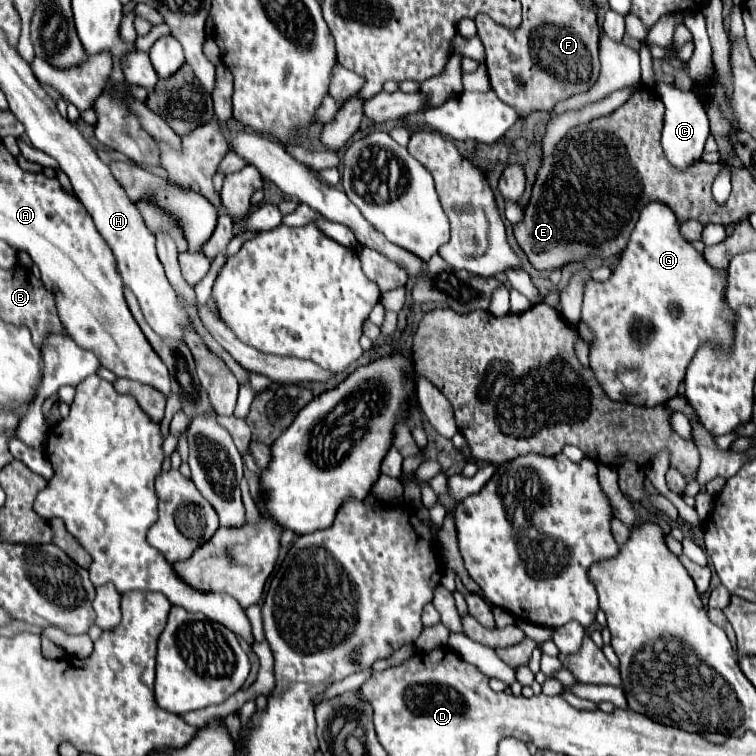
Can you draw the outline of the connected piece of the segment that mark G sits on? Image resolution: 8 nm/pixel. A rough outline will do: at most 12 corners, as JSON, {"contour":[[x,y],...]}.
{"contour":[[648,203],[608,281],[584,287],[612,401],[676,397],[730,351],[728,271]]}

